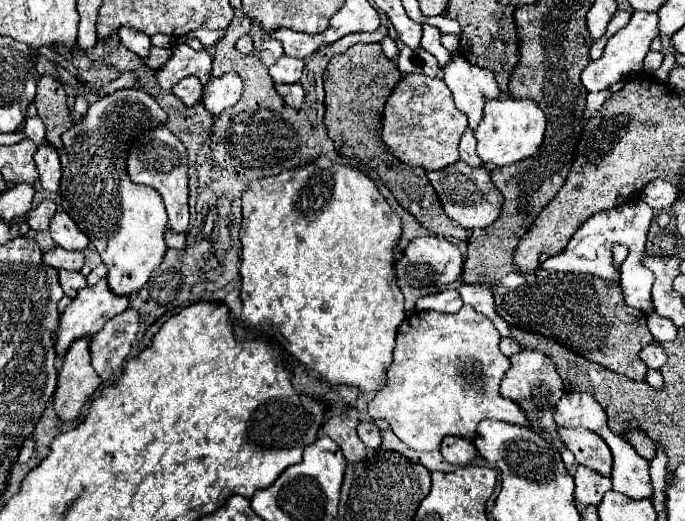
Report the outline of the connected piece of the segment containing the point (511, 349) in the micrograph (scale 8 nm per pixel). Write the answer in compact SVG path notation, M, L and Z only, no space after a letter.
M506 337L506 339L500 341L500 351L502 351L506 357L512 357L514 353L520 353L520 345L518 345L516 339Z

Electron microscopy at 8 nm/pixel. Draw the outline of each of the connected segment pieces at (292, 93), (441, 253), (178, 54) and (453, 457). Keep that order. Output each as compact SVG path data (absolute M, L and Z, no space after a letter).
M292 83L292 85L276 85L276 91L280 93L280 97L286 101L286 105L300 109L302 101L304 101L304 89L300 83Z
M430 235L430 237L418 237L406 247L404 255L396 263L396 275L402 285L410 285L410 287L450 285L460 277L462 265L464 265L464 257L456 245L452 245L444 237Z
M180 43L172 47L170 59L156 71L156 81L164 91L170 91L180 79L190 75L198 77L200 83L206 85L212 79L210 69L212 69L212 57L204 49L194 51L186 43Z
M444 437L440 443L440 453L452 465L466 465L476 457L476 447L464 437Z

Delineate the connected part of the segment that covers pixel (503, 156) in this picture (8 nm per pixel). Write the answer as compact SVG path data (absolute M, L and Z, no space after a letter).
M496 99L484 105L484 117L476 127L478 155L486 165L512 165L526 157L532 157L544 141L546 117L540 107L530 99Z

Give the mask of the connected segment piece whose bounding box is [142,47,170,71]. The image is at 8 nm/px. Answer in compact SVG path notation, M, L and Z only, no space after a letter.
M152 47L150 49L150 55L146 57L146 59L142 59L150 69L158 69L166 59L168 59L168 53L170 53L170 49L162 49L162 47Z

